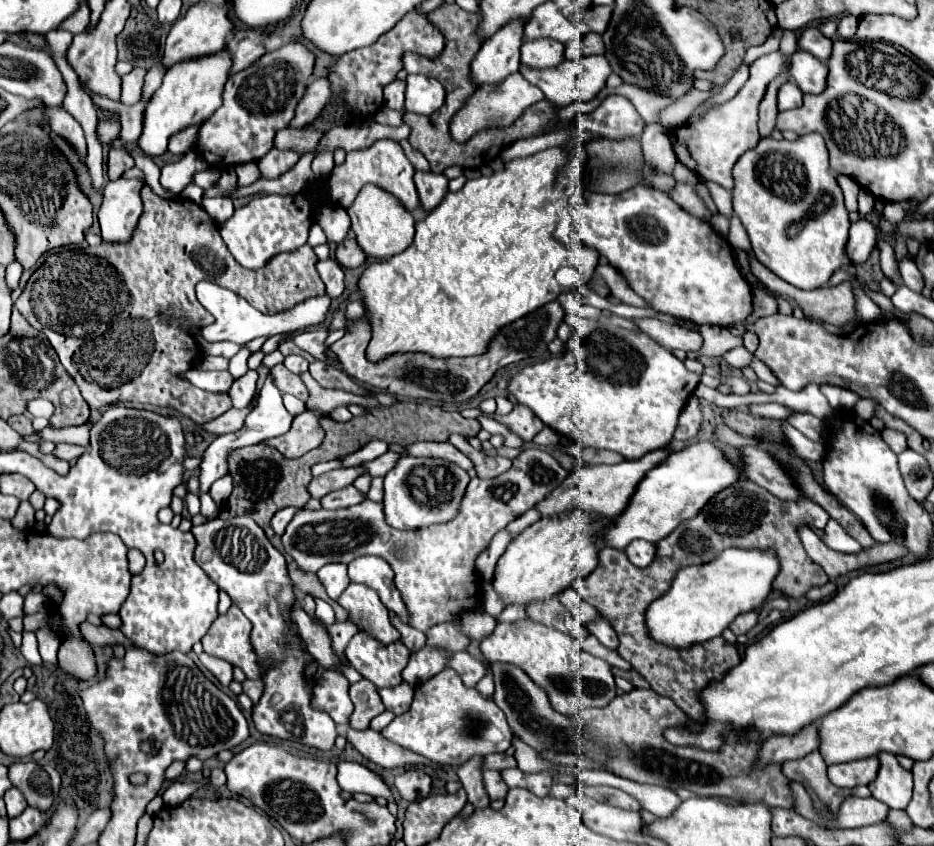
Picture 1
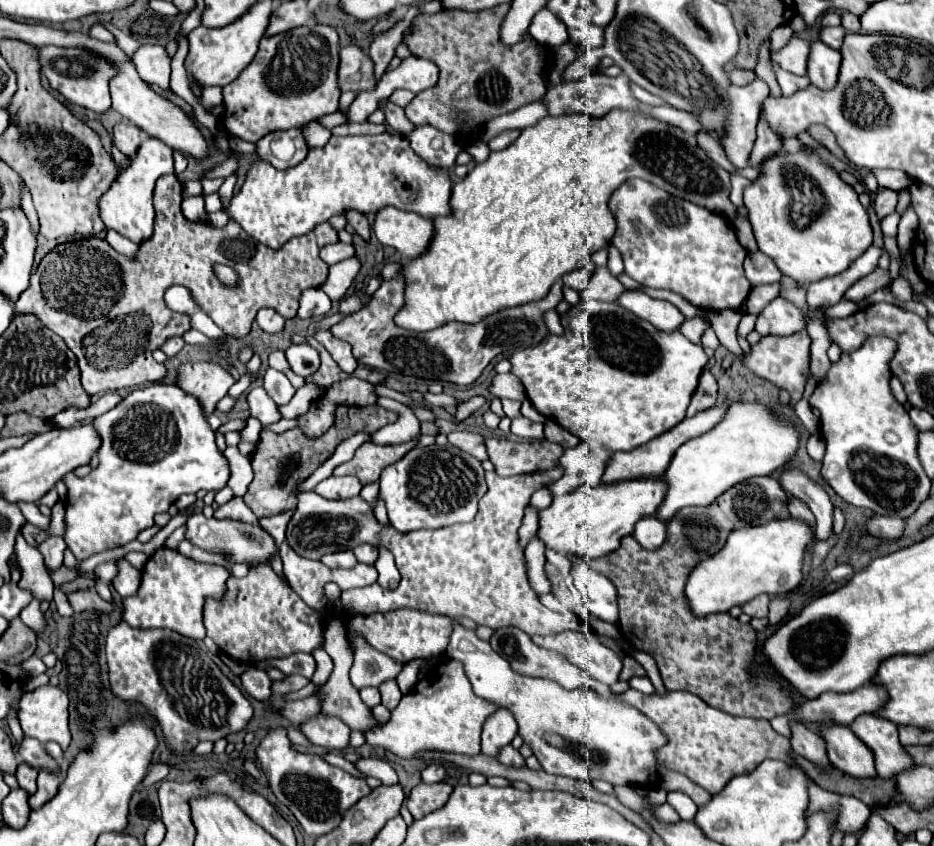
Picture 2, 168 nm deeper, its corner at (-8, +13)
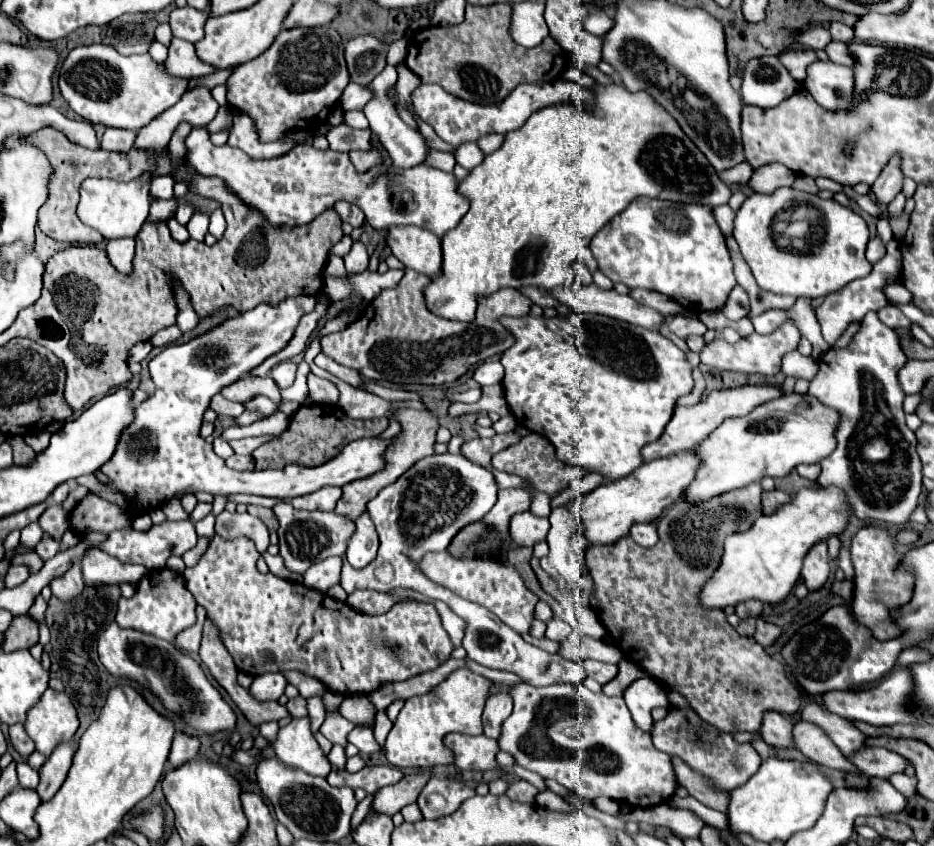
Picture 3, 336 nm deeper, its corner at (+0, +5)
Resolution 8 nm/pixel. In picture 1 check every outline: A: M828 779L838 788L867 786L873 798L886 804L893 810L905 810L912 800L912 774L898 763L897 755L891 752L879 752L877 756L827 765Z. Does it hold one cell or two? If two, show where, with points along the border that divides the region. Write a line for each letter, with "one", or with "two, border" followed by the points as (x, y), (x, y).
A: two, border (877, 756), (879, 765), (876, 775), (867, 785)

